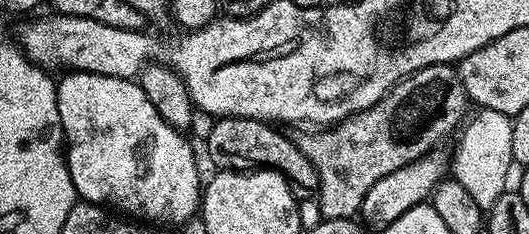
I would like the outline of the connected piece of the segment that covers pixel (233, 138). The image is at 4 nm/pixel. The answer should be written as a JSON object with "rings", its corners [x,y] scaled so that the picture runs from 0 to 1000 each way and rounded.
{"rings":[[[416,500],[405,521],[388,590],[391,671],[414,731],[473,731],[478,722],[512,722],[529,739],[543,769],[546,816],[560,859],[578,868],[603,816],[603,735],[592,697],[569,645],[556,598],[550,603],[533,568],[533,547],[518,530],[471,509],[469,500]]]}

